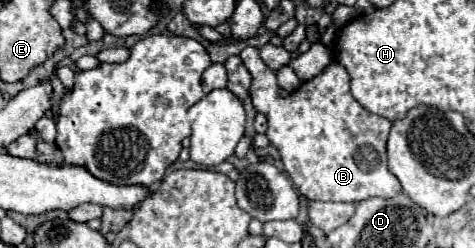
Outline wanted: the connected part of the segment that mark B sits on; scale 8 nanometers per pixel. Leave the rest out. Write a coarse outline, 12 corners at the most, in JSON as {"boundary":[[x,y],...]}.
{"boundary":[[240,53],[268,139],[310,201],[394,197],[392,121],[330,63],[280,97]]}

